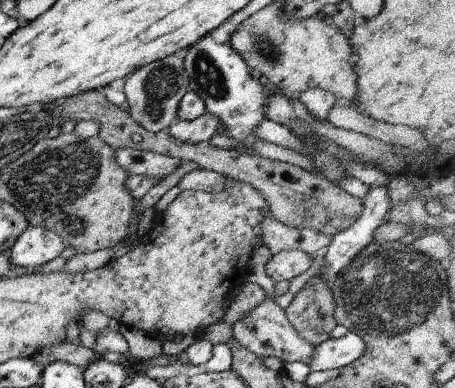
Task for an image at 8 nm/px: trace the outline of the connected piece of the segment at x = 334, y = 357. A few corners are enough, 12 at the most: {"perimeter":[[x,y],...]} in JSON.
{"perimeter":[[347,332],[315,345],[310,371],[336,369],[363,355],[363,340]]}

